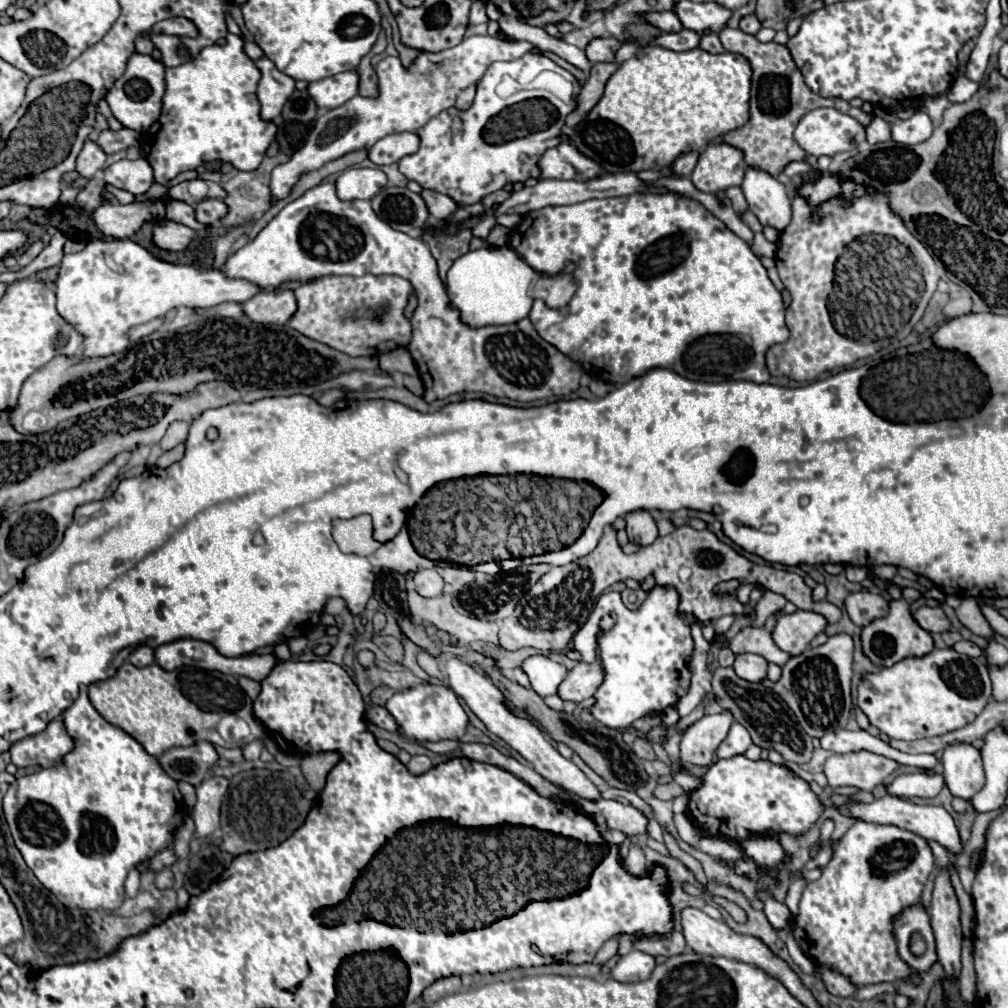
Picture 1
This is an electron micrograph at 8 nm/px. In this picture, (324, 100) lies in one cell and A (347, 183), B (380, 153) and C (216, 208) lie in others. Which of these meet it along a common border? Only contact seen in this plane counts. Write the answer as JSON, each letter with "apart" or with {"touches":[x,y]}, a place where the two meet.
{"A":"apart","B":"apart","C":"apart"}

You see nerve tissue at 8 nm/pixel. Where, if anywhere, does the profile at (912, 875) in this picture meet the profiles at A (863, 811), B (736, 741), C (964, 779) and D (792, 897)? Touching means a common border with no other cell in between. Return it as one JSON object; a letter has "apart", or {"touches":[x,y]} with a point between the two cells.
{"A":{"touches":[895,825]},"B":"apart","C":"apart","D":{"touches":[799,901]}}

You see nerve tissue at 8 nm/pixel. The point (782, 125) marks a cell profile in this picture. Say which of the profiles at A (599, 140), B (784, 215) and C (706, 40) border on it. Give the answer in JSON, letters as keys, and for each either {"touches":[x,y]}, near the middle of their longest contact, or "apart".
{"A":{"touches":[750,91]},"B":{"touches":[765,171]},"C":{"touches":[720,42]}}

